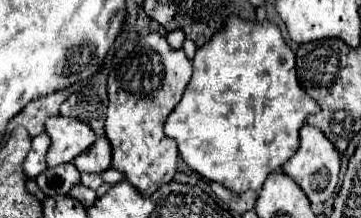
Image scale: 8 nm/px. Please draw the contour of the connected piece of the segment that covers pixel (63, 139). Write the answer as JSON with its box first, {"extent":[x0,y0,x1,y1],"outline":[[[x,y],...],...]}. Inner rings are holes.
{"extent":[45,115,95,167],"outline":[[[63,115],[49,117],[45,121],[45,133],[51,139],[45,159],[47,167],[57,167],[73,161],[95,141],[95,133],[89,125],[85,125],[79,119]]]}

